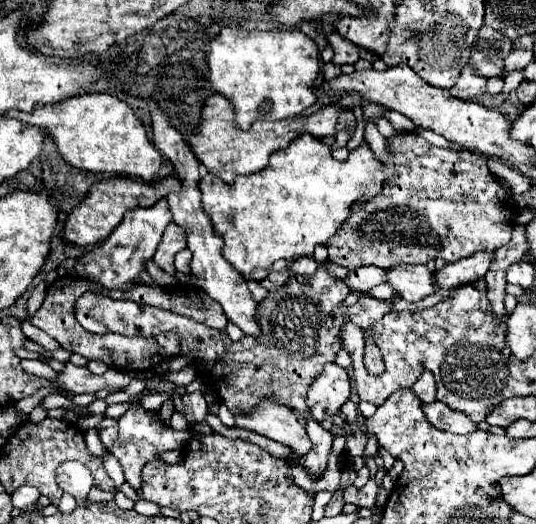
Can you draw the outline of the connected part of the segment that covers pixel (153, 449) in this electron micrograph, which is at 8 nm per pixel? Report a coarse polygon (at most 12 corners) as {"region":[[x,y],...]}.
{"region":[[139,402],[99,438],[139,492],[141,468],[157,454],[185,450],[175,430]]}

